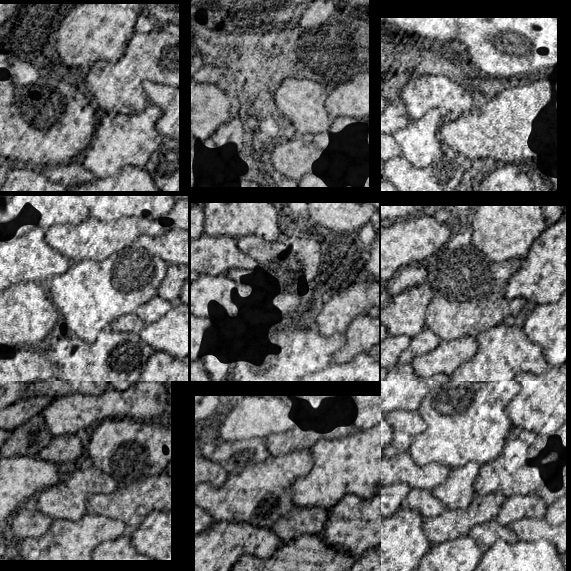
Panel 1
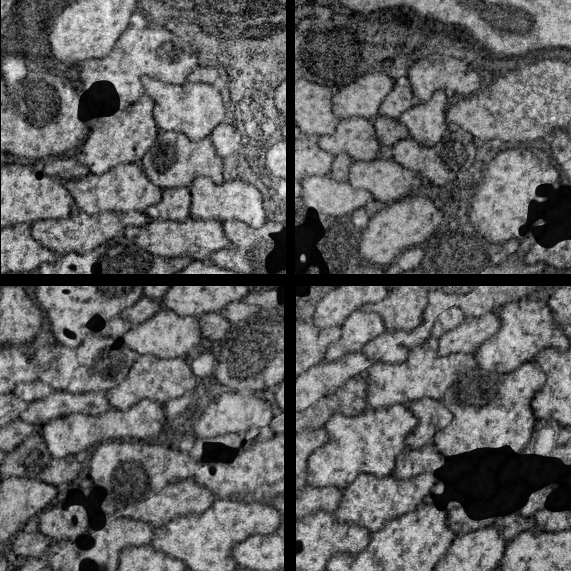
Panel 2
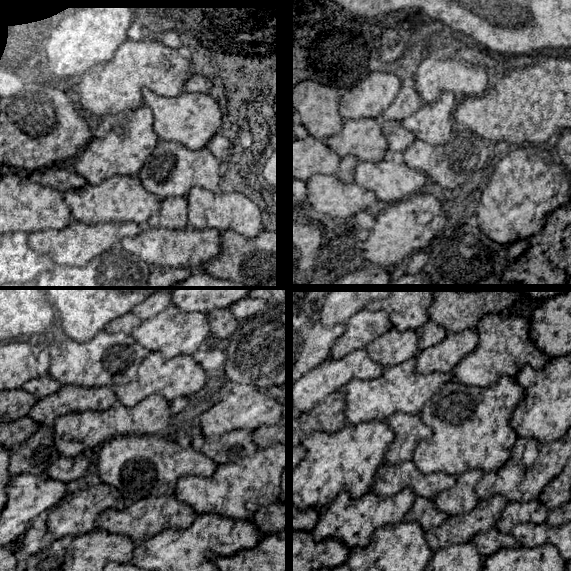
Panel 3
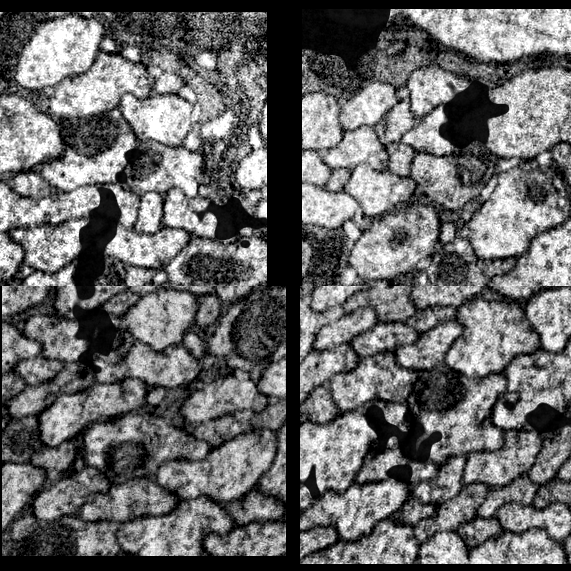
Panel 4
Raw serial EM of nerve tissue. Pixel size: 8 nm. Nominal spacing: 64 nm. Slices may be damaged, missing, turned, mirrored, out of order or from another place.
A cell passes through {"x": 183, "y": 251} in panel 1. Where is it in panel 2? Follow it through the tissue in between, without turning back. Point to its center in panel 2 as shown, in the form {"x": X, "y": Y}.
{"x": 171, "y": 239}

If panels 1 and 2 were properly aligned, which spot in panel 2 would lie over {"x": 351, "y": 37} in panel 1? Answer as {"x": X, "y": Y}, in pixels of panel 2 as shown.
{"x": 359, "y": 37}

